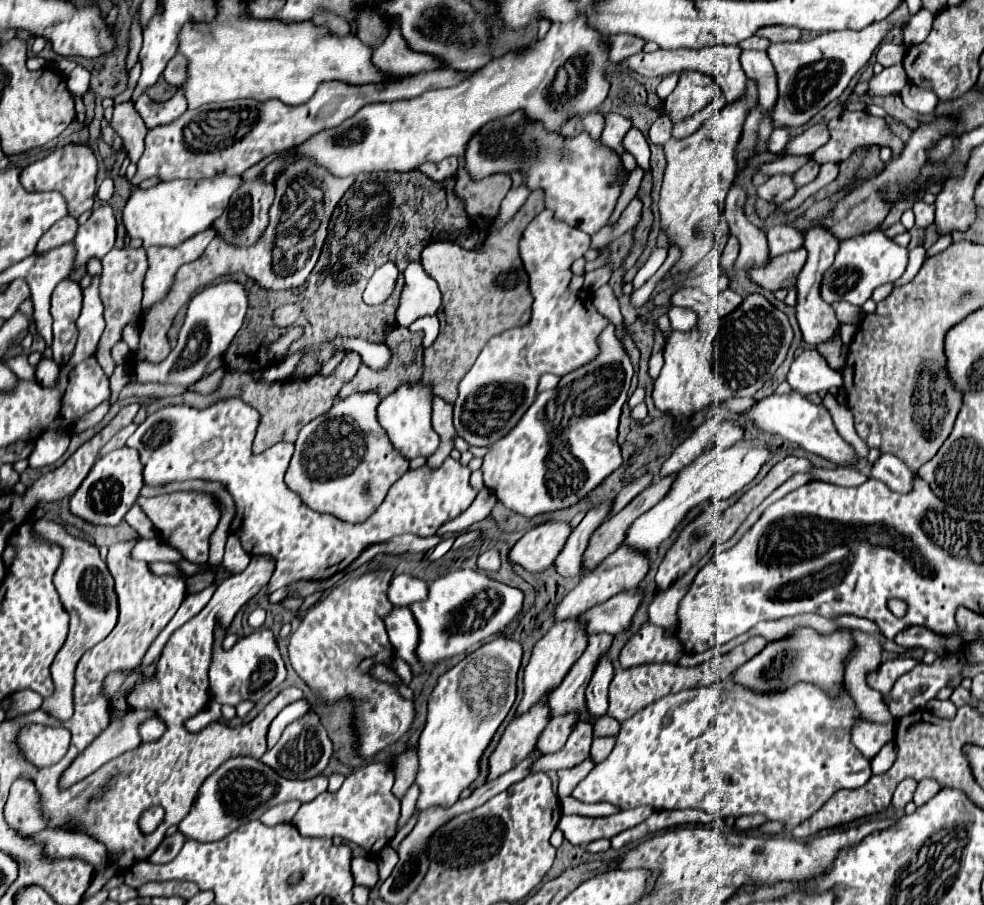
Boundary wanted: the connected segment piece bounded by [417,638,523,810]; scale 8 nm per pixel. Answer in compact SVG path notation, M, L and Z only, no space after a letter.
M497 638L469 652L457 666L447 670L429 696L427 724L417 746L417 784L421 788L417 808L453 806L459 794L479 776L479 762L497 728L507 718L517 696L517 672L521 644Z

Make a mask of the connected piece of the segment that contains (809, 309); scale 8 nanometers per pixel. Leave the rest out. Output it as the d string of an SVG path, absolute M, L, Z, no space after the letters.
M815 228L815 230L809 230L807 232L807 240L803 244L803 248L807 250L807 262L795 282L795 288L797 288L797 304L795 304L795 316L797 316L797 322L799 322L799 328L801 328L801 334L803 334L803 340L811 346L811 348L817 348L821 342L829 342L833 340L833 336L837 334L839 330L839 320L835 318L835 312L829 304L825 304L819 296L819 284L821 284L821 278L823 278L823 272L833 264L833 258L835 258L835 252L839 248L839 240L825 228Z

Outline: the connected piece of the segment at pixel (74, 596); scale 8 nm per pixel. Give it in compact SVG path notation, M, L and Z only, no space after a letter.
M41 518L33 524L33 528L45 540L49 538L51 542L60 546L63 550L63 560L61 560L61 566L54 574L53 583L59 594L61 604L69 612L71 624L73 624L63 648L57 652L55 662L51 666L51 676L53 676L55 690L53 690L51 698L47 698L43 702L41 710L49 712L57 720L69 720L73 716L73 694L71 694L71 690L73 690L75 666L77 666L79 658L89 648L93 648L95 644L105 640L109 636L109 632L115 628L115 624L117 624L117 594L115 594L113 578L107 570L107 564L101 560L99 548L95 544L71 536L66 532L64 526L53 522L53 520Z

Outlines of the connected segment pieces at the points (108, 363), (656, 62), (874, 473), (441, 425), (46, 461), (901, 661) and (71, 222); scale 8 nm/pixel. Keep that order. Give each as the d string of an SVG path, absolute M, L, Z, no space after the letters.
M129 246L121 248L121 250L113 248L109 254L103 256L101 264L103 264L103 274L101 274L101 282L99 282L99 296L105 306L103 316L105 316L107 328L99 340L95 356L97 362L101 364L103 372L107 376L111 376L115 370L111 350L121 340L123 326L131 320L137 320L141 314L141 296L143 296L143 278L147 272L147 254L145 254L145 248L139 248L139 250L133 250Z
M711 46L711 48L703 48L703 50L687 50L687 48L679 48L679 50L657 50L657 52L641 52L635 54L633 58L627 58L625 64L641 74L641 76L669 76L669 74L679 74L683 70L695 70L701 74L707 74L715 80L715 84L723 90L723 96L727 100L727 104L735 102L735 98L743 98L745 90L747 90L747 76L741 70L739 64L739 54L741 50L737 46Z
M881 454L881 458L871 468L871 478L885 482L893 492L907 494L911 492L911 482L915 480L915 472L907 468L905 462L895 458L893 454Z
M435 396L433 398L433 420L435 420L435 432L441 438L439 450L427 458L427 464L431 468L441 466L441 462L449 456L449 452L455 448L453 438L455 438L455 428L453 428L453 404L445 402L443 398Z
M41 434L37 438L37 446L33 454L29 456L29 466L31 468L43 468L53 462L57 462L67 446L69 446L69 434Z
M895 658L895 660L887 660L883 662L875 672L871 672L871 676L867 678L869 686L873 686L875 690L879 690L881 694L887 694L893 686L893 682L909 672L917 662L913 658Z
M73 216L61 218L57 224L53 224L53 226L41 236L35 254L43 254L43 252L47 252L47 250L51 250L51 248L59 248L59 246L63 246L63 244L73 242L73 238L75 238L75 234L77 234L77 226L79 226L79 224L77 224L77 220L75 220Z

